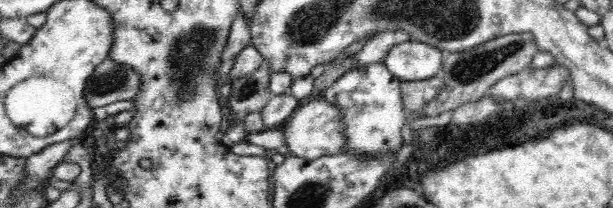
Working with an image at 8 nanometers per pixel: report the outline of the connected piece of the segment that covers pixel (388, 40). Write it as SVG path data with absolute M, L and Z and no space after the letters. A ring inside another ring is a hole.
M401 29L377 33L371 36L362 49L355 54L355 64L353 66L360 67L382 61L390 48L393 48L396 44L407 42L410 38L411 35Z

